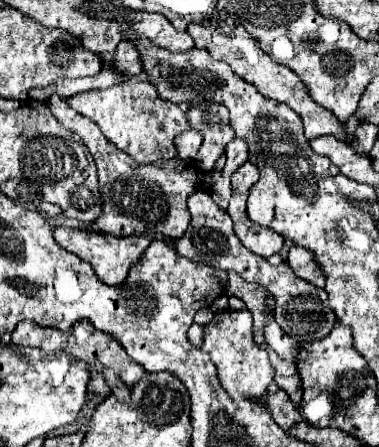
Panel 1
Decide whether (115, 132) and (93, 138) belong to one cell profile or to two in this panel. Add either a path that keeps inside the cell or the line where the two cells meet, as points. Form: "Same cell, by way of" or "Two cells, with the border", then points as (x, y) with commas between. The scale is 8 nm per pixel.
Two cells, with the border (68, 101), (68, 104), (78, 114), (93, 120), (100, 127), (102, 134), (114, 146), (126, 152), (138, 164), (152, 164), (152, 162), (163, 160)

